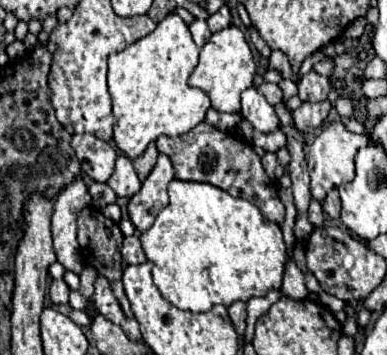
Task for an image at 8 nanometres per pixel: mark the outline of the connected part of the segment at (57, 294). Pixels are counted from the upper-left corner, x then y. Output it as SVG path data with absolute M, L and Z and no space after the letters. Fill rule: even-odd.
M61 279L61 281L53 281L51 287L49 287L49 295L51 295L51 301L57 303L57 305L67 305L69 301L69 287L67 283Z

